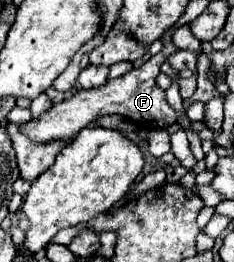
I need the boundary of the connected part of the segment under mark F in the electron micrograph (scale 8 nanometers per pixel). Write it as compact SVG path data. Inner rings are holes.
M172 29L164 31L164 35L160 37L162 41L162 51L158 55L152 55L142 67L128 71L122 77L110 79L100 87L94 89L82 89L78 93L74 93L72 99L66 99L62 103L56 103L50 111L46 111L42 117L38 119L30 119L28 123L20 125L20 129L32 137L38 143L48 143L54 139L72 139L76 137L86 125L94 123L96 117L100 115L122 115L126 119L130 119L132 123L138 123L140 127L154 127L154 129L164 129L168 125L174 123L176 113L170 109L168 101L166 101L166 93L156 85L156 77L160 73L160 65L178 51L178 47L174 47L172 43Z

